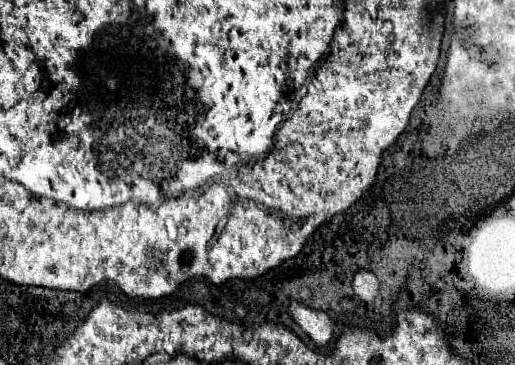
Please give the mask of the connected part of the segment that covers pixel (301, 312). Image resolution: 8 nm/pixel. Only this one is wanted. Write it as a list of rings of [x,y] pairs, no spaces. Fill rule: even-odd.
[[[298,302],[290,304],[290,312],[296,324],[312,338],[316,346],[326,346],[332,340],[332,320],[328,318],[328,314],[306,308]]]

